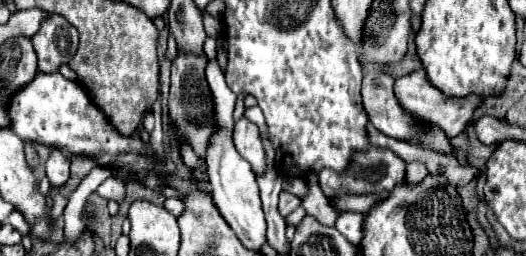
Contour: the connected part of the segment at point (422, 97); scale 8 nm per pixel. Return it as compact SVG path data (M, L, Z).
M417 70L417 72L411 72L407 76L401 76L395 80L395 86L393 86L393 92L397 96L397 102L399 106L413 118L417 118L419 122L423 124L429 124L429 126L437 126L439 130L445 132L445 136L449 140L453 140L455 136L459 136L465 126L469 124L471 116L473 116L473 110L481 104L481 100L477 100L475 96L467 96L465 100L445 100L439 92L435 92L433 86L429 86L427 82L427 76L425 76L425 70Z

